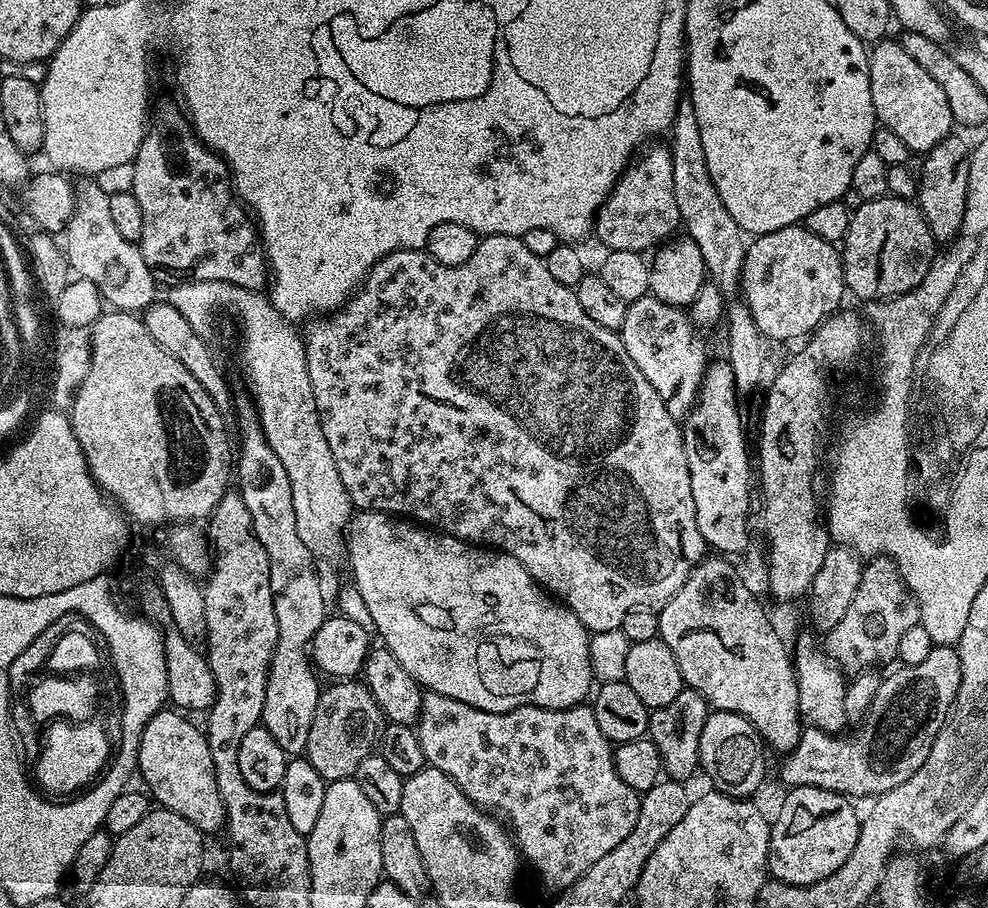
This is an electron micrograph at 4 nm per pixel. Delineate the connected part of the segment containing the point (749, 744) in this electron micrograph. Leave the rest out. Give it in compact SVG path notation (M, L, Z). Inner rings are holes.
M709 711L700 739L700 768L712 779L711 787L726 796L752 798L764 780L766 745L755 726L744 716L729 712Z

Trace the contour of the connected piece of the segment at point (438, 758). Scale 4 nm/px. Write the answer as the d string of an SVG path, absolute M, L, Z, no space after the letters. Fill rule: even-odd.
M425 691L420 719L416 721L414 727L416 737L420 739L422 754L431 767L442 770L442 774L446 774L452 779L480 808L491 810L496 814L504 812L505 817L503 816L503 819L516 841L521 857L527 863L529 860L540 871L540 880L548 888L569 889L576 880L582 878L590 870L590 866L593 866L598 858L618 846L635 826L638 819L641 793L635 792L633 788L626 786L626 782L622 782L622 778L618 778L618 772L612 757L614 745L612 741L606 738L606 734L602 734L602 730L598 727L598 718L594 718L591 707L516 708L513 712L487 712L486 710L478 710L466 702L446 698L446 694Z

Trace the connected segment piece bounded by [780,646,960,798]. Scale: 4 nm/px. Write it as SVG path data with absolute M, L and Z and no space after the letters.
M933 646L930 655L918 666L897 667L897 672L892 672L883 677L874 695L873 704L865 714L863 723L855 729L856 737L844 744L844 756L852 760L853 764L836 764L836 740L831 732L823 732L817 728L805 727L798 738L798 746L783 757L780 764L780 780L793 788L821 788L837 792L849 798L856 796L869 796L875 798L884 792L894 790L894 786L902 786L926 762L926 754L930 754L932 743L942 726L948 721L952 711L952 704L956 701L958 686L960 685L960 653L952 646Z

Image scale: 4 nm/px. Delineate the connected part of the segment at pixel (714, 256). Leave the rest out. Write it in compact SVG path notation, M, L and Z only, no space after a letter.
M681 97L676 107L675 120L670 129L668 149L671 154L671 166L674 170L674 196L687 237L696 242L702 254L709 279L719 286L726 296L739 291L744 259L748 253L746 233L730 218L730 212L718 195L717 187L710 178L706 167L706 154L703 153L702 136L699 133L698 118L689 97Z

